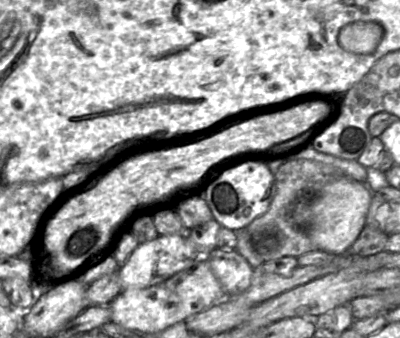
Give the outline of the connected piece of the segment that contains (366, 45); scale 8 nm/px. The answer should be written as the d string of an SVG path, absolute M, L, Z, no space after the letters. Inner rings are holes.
M353 22L345 25L338 36L339 45L355 54L369 54L378 46L384 34L375 22Z

